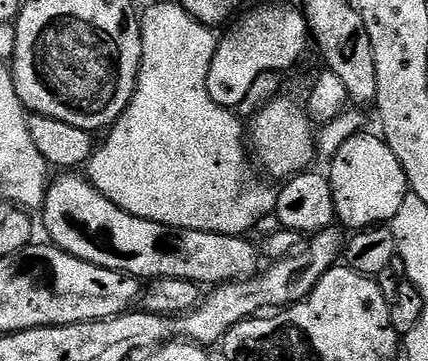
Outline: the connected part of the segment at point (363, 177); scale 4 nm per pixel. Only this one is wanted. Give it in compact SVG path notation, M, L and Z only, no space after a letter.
M362 131L347 139L331 158L329 165L331 171L328 178L335 199L336 218L344 228L360 231L392 222L403 205L403 199L409 195L402 164L378 134Z

